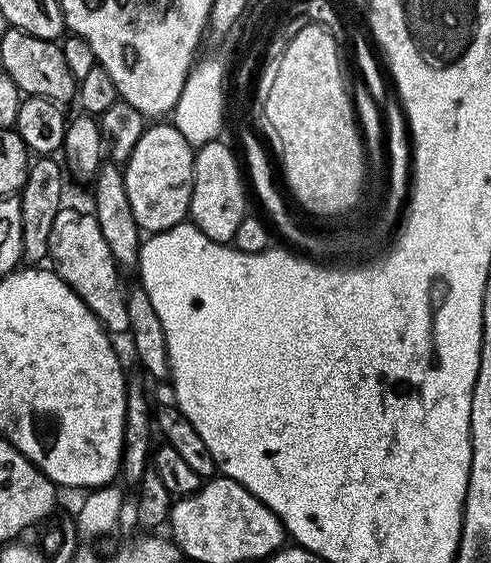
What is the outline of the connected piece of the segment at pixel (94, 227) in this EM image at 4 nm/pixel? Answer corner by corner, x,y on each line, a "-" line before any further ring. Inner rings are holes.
64,206
55,215
48,241
52,268
62,280
88,305
92,313
100,320
102,327
110,334
126,334
130,317
127,316
125,293
119,281
120,270
114,261
114,255
103,238
95,215
86,215

